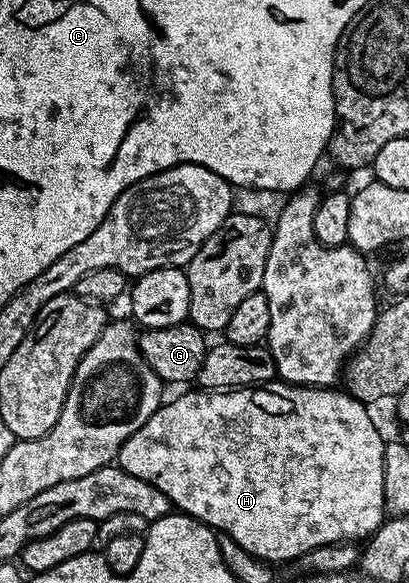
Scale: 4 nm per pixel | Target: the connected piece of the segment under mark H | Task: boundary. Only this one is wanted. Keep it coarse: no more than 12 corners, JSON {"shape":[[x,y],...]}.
{"shape":[[336,387],[184,393],[118,464],[261,561],[386,520]]}

